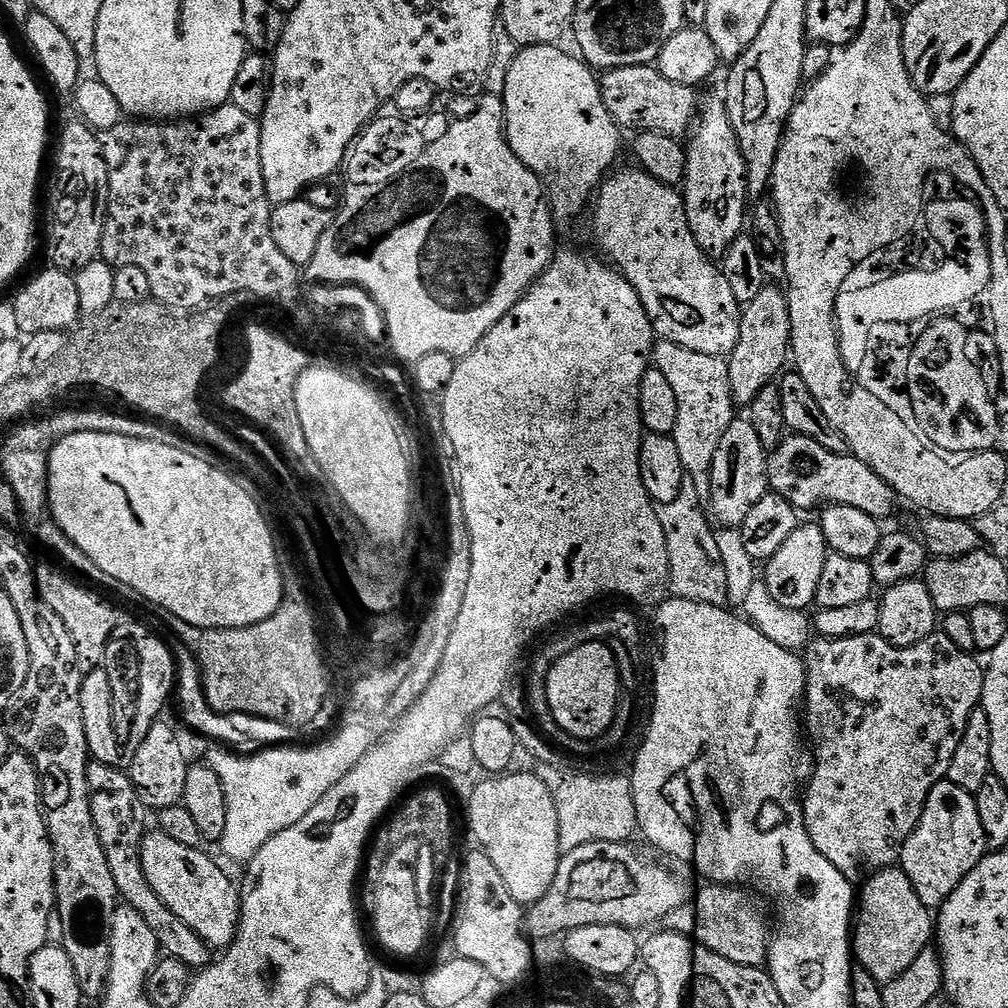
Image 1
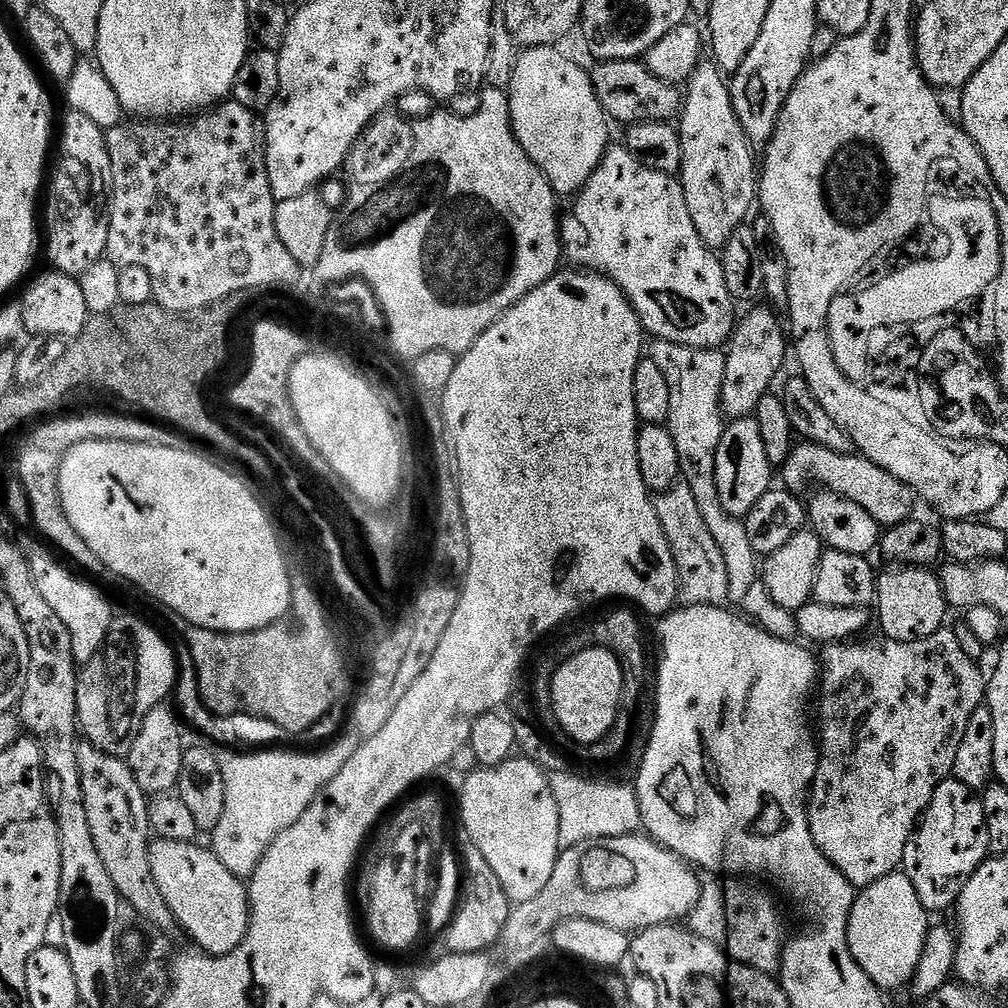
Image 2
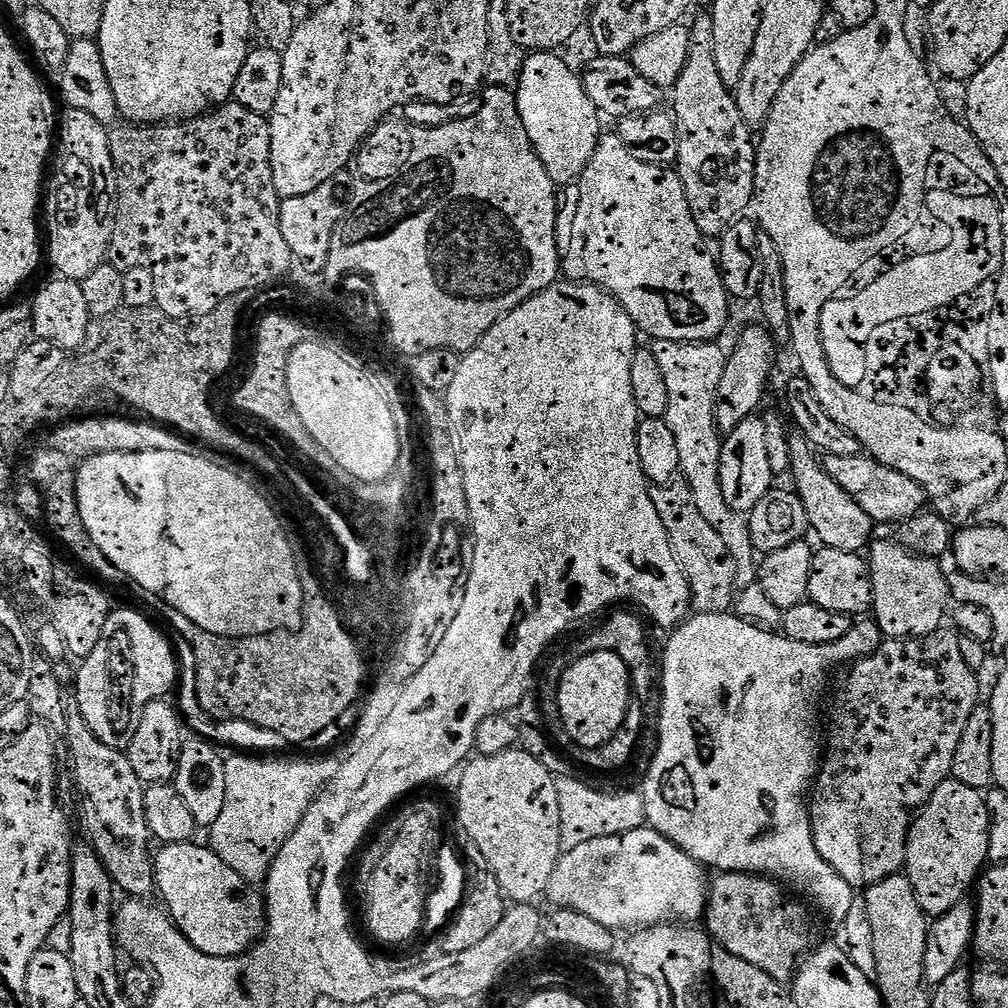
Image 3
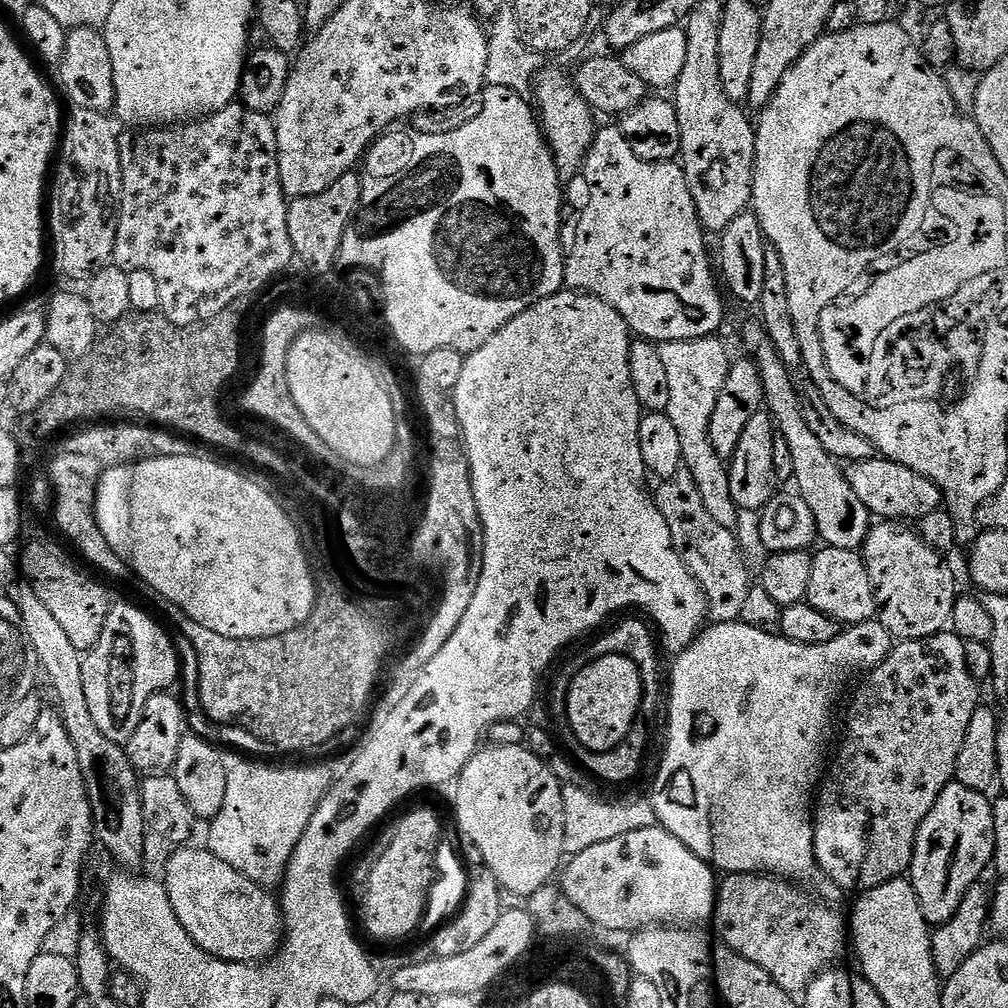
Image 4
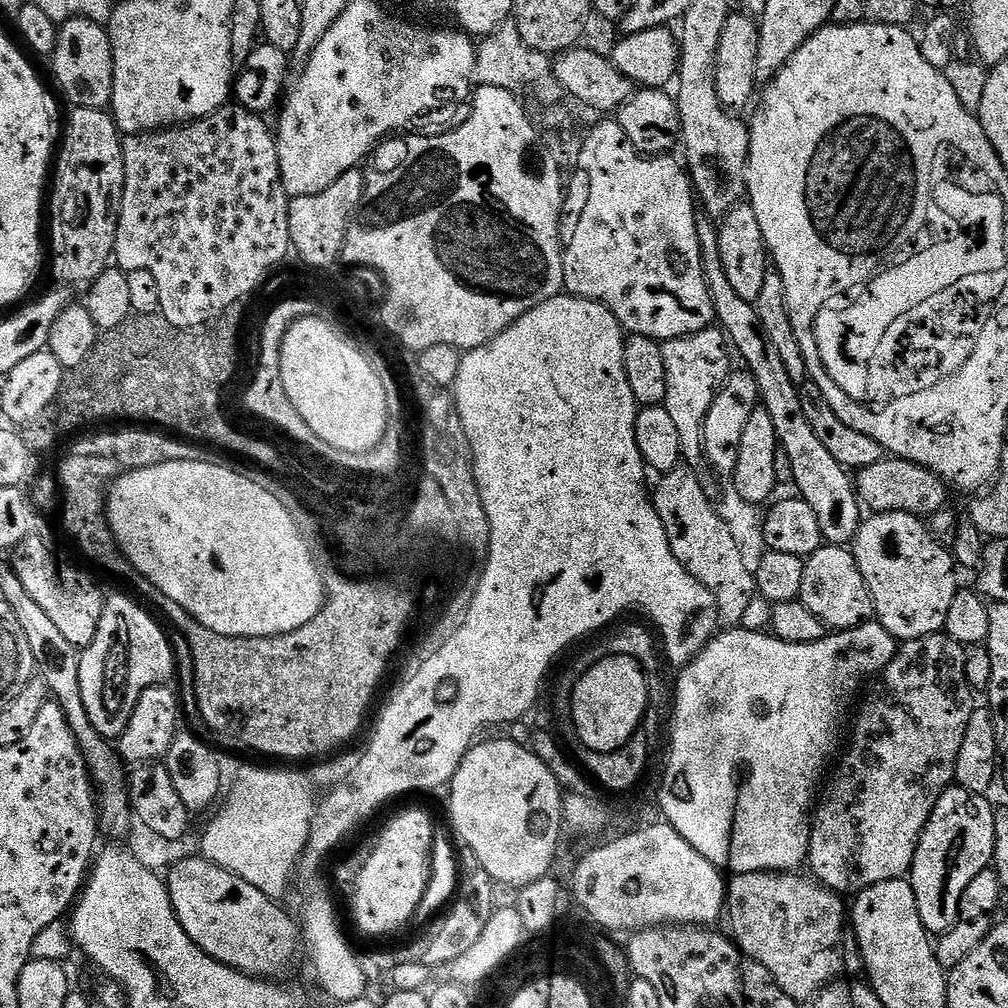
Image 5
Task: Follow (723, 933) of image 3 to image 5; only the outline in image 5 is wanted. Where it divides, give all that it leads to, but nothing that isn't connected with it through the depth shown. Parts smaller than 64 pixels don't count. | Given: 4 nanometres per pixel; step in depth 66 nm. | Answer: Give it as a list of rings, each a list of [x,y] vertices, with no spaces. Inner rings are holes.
[[[741,872],[726,884],[726,920],[730,939],[745,956],[758,962],[791,1000],[815,1001],[830,984],[852,976],[862,968],[860,947],[852,935],[850,916],[841,897],[807,875],[792,872]]]

